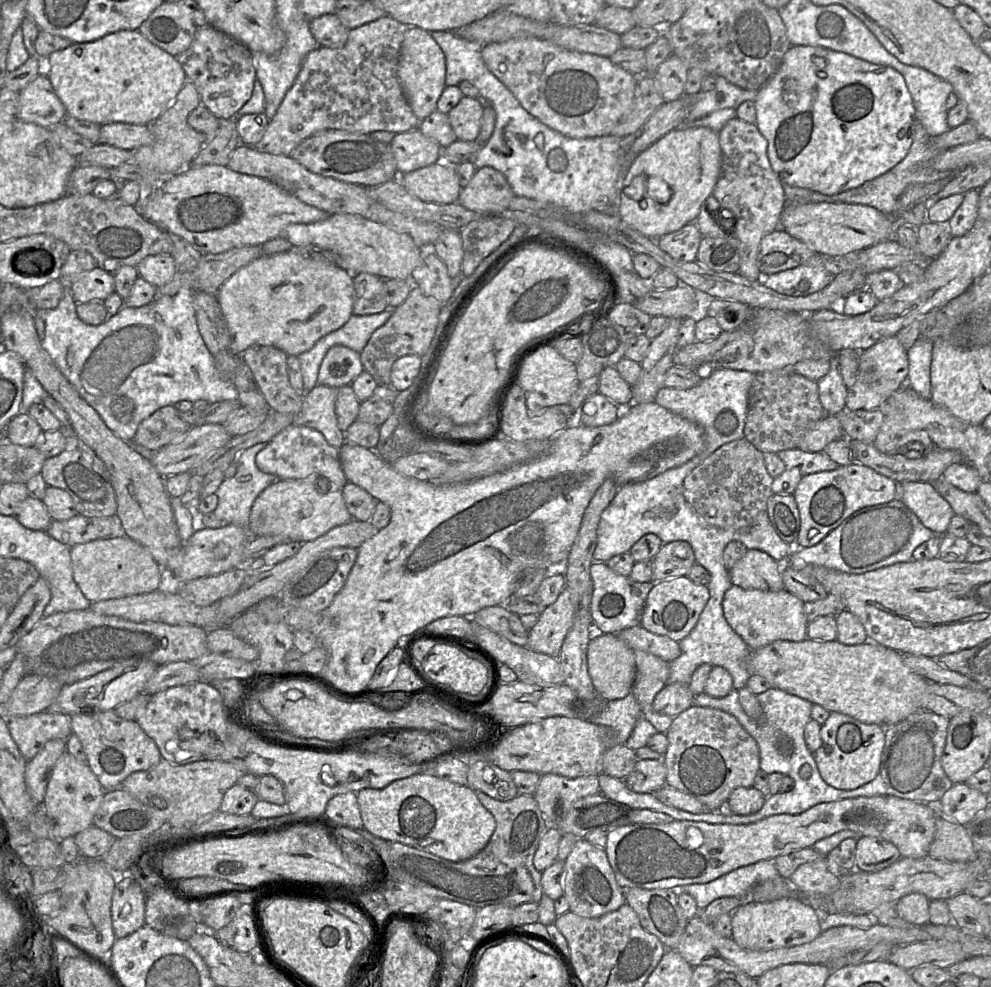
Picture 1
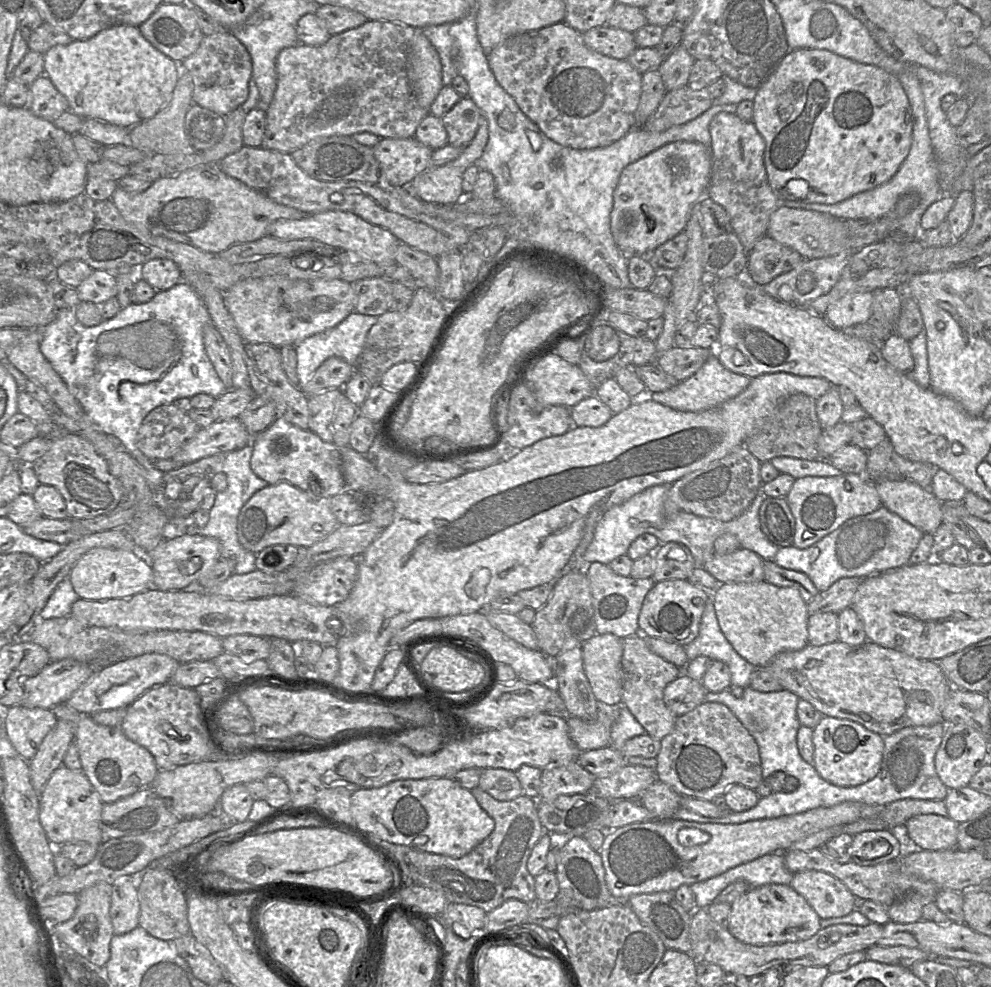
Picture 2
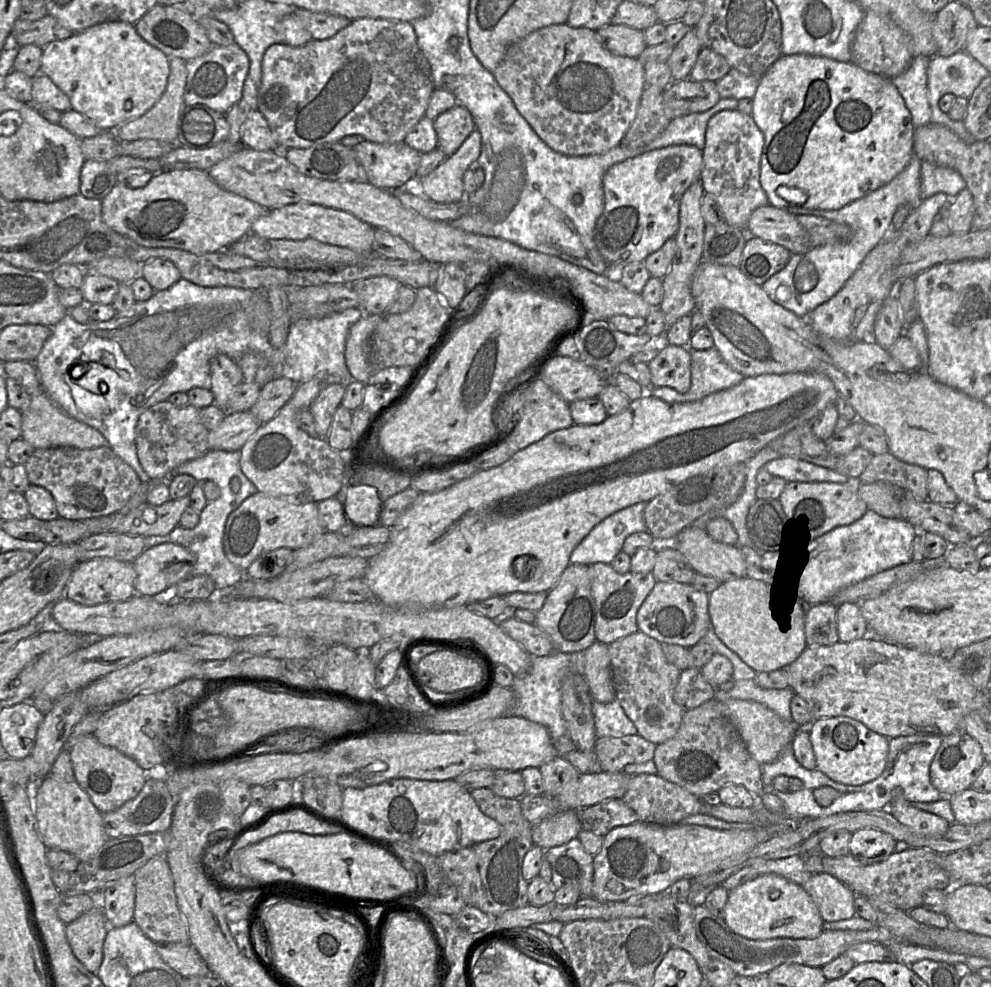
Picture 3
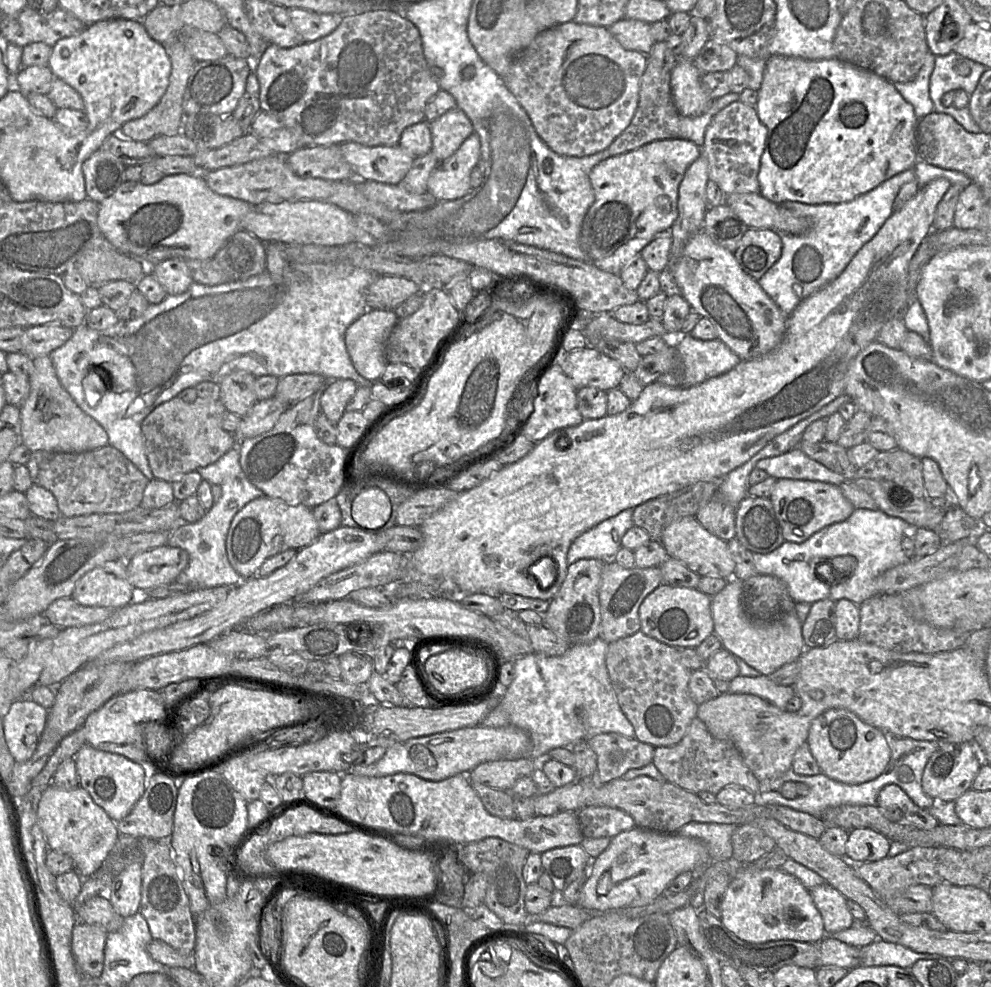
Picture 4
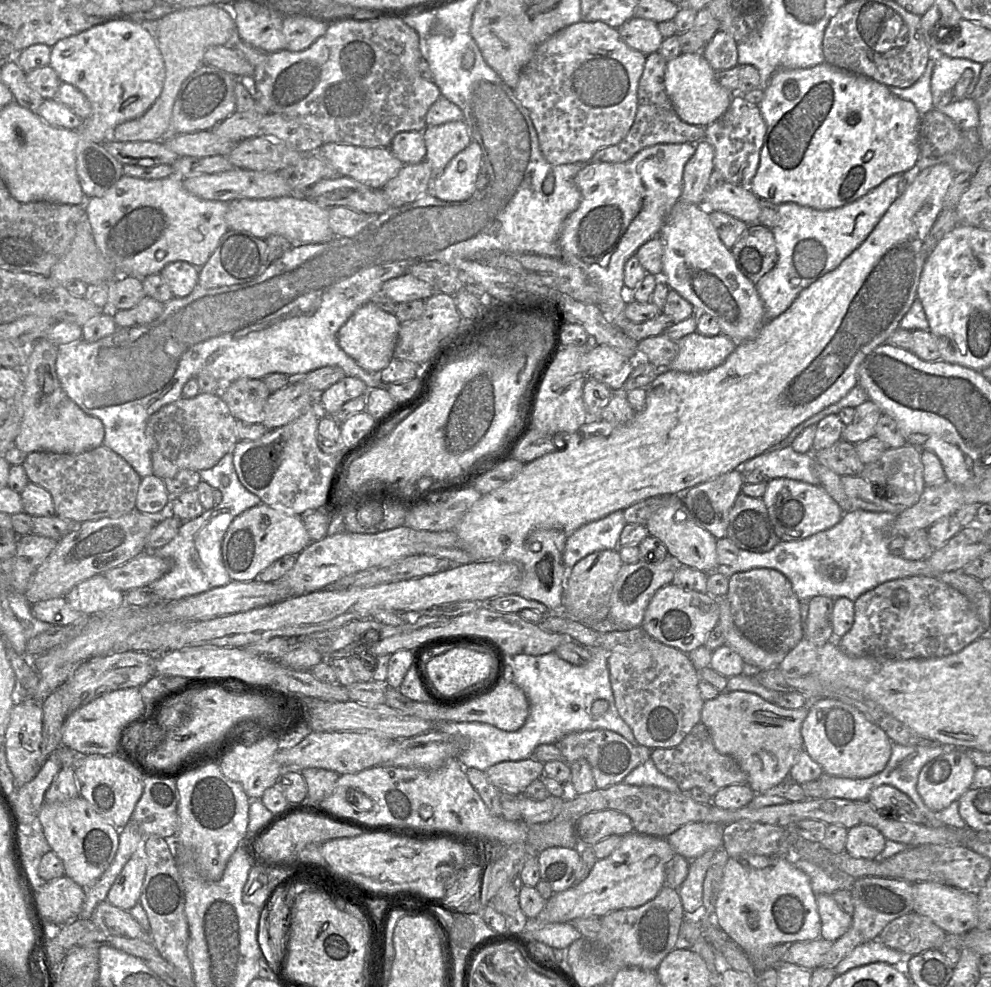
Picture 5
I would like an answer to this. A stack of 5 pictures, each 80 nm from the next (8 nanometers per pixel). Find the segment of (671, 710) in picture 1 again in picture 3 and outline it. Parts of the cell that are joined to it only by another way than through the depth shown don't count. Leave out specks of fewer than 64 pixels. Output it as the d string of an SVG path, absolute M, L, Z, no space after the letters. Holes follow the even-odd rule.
M689 668L681 672L673 698L687 711L714 700L715 691L716 688L704 679L701 669Z

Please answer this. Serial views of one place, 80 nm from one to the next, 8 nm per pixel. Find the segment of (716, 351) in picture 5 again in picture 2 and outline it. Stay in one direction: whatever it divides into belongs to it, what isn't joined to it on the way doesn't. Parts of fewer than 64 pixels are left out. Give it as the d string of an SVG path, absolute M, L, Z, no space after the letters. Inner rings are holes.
M716 351L691 377L676 386L661 392L648 393L652 400L666 405L674 410L685 412L700 412L717 407L741 394L750 384L751 378L734 373L724 367L719 361Z

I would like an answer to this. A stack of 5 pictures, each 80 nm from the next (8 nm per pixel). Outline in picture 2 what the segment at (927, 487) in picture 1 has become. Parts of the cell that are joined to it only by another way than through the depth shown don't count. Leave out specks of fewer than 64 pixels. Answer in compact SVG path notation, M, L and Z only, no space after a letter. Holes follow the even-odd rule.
M872 480L882 506L924 534L933 534L943 522L942 503L930 489L910 480Z

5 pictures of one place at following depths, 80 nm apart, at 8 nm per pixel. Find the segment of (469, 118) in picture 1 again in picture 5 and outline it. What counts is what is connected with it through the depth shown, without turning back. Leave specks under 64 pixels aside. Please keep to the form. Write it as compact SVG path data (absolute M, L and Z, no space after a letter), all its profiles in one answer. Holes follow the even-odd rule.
M452 121L423 130L426 145L426 161L435 175L471 142L471 134L464 121Z

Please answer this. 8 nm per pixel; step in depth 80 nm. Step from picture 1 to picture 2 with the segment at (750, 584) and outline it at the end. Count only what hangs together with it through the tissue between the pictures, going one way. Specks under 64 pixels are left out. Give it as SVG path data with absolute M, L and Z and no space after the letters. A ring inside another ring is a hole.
M744 548L727 555L715 553L703 568L719 584L764 581L764 561L755 552Z

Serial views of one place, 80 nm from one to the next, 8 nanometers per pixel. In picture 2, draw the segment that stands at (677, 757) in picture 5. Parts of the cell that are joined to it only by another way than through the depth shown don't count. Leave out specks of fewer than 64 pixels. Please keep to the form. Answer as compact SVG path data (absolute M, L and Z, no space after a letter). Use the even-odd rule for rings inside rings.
M703 702L692 711L678 716L672 732L661 740L661 749L656 759L657 780L682 796L707 801L724 795L731 785L742 785L756 790L763 780L757 743L728 707L717 702Z

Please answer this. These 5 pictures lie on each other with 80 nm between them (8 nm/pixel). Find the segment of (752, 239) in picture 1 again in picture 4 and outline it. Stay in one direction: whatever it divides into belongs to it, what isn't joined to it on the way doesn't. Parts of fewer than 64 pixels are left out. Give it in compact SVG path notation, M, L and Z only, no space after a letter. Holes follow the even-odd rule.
M740 100L729 104L712 118L701 149L708 160L709 180L716 182L725 196L759 193L758 173L766 137L767 128L760 121L756 106L748 106Z

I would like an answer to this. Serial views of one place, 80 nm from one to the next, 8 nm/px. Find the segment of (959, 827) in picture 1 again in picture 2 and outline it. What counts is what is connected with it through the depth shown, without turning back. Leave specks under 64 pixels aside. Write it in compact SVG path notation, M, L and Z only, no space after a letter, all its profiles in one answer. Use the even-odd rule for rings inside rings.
M922 814L909 818L904 825L914 848L942 851L956 849L958 824L948 816Z

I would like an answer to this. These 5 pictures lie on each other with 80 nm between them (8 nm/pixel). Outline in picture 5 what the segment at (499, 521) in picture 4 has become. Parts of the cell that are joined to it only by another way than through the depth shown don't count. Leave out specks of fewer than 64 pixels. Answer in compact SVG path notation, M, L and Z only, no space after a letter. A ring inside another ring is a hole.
M938 163L921 170L905 192L900 194L891 204L879 223L859 247L846 257L836 269L825 274L801 291L784 313L770 321L766 321L754 337L745 342L738 343L735 350L718 367L703 373L684 373L671 369L661 369L657 378L646 388L645 408L641 412L635 413L633 419L628 423L613 425L599 418L591 418L576 431L562 433L560 438L564 441L564 444L561 441L557 441L556 446L558 450L525 463L523 469L516 477L506 482L500 488L483 494L465 513L454 531L467 545L467 551L476 560L517 563L522 571L522 583L517 595L544 604L548 608L548 614L557 614L561 609L562 595L568 571L563 562L563 552L567 538L573 532L587 523L604 518L612 512L623 511L637 502L655 496L683 494L694 486L715 479L732 470L741 469L743 463L767 452L771 447L784 440L798 425L828 406L838 402L858 385L858 371L864 359L876 347L887 343L917 298L920 276L926 262L926 259L923 257L923 244L943 209L946 193L955 175L956 172L946 163ZM552 553L556 561L555 578L544 580L542 566L548 557L552 557Z

